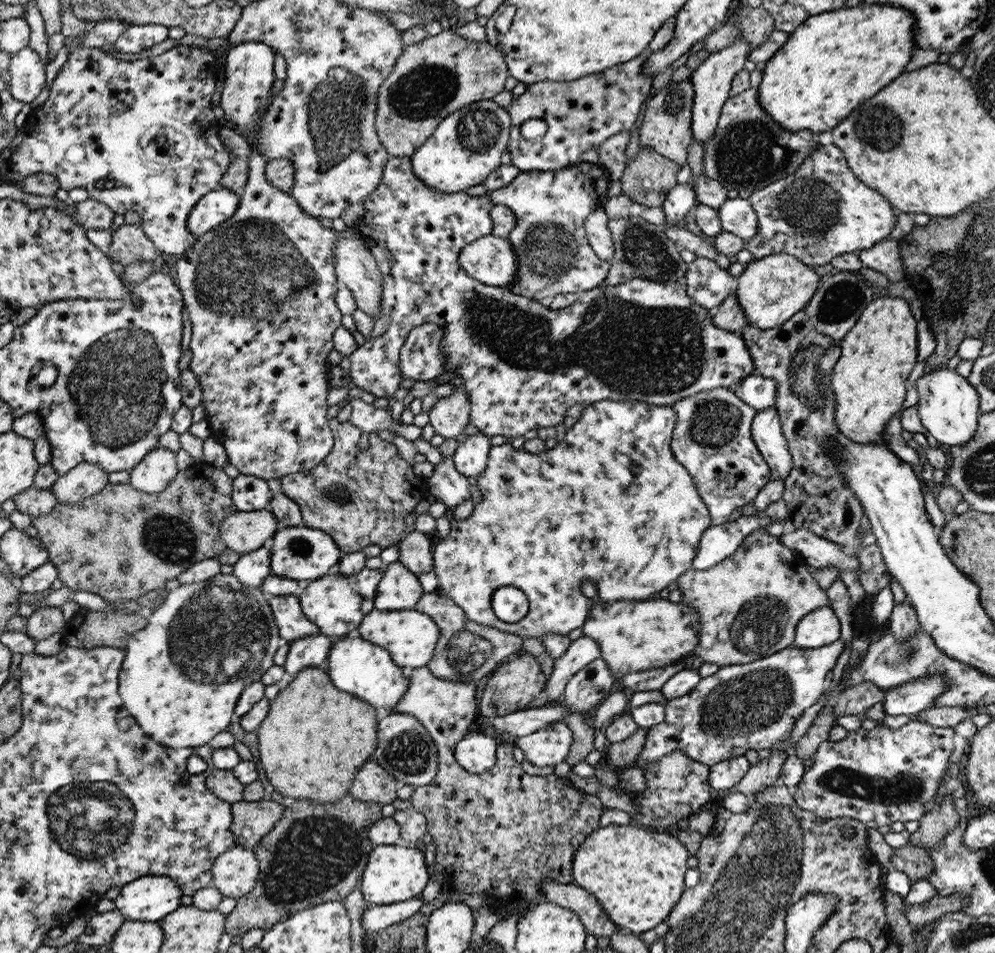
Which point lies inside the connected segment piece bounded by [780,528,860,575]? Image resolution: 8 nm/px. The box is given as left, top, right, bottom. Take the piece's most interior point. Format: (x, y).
(816, 551)

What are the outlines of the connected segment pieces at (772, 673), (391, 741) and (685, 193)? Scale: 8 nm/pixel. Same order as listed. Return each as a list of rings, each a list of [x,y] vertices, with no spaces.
[[[835,641],[816,649],[789,647],[752,663],[720,667],[716,674],[704,678],[687,696],[669,699],[665,707],[665,719],[649,728],[644,749],[632,767],[646,767],[674,750],[680,750],[689,758],[711,767],[726,758],[744,756],[748,750],[758,752],[770,749],[794,727],[806,708],[818,702],[827,689],[824,687],[826,676],[836,666],[842,652],[844,642]]]
[[[390,712],[380,715],[377,736],[380,736],[374,760],[385,768],[399,785],[410,784],[416,788],[430,784],[437,773],[437,747],[423,724],[406,713]]]
[[[692,183],[677,184],[670,189],[663,203],[663,210],[666,214],[667,226],[674,226],[697,207],[697,192],[694,191]]]

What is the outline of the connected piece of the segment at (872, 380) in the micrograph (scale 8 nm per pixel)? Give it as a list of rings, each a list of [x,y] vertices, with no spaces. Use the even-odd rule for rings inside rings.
[[[876,295],[866,305],[856,324],[840,340],[842,350],[831,384],[835,394],[835,423],[842,438],[874,443],[902,408],[908,377],[917,363],[918,321],[903,297]]]

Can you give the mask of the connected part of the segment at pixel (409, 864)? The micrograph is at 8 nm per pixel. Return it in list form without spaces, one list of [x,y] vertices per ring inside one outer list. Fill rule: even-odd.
[[[397,844],[378,845],[370,852],[370,860],[358,886],[367,904],[387,905],[411,900],[422,894],[431,877],[432,869],[426,865],[423,844],[402,847]]]

